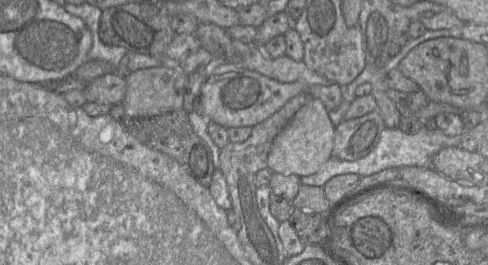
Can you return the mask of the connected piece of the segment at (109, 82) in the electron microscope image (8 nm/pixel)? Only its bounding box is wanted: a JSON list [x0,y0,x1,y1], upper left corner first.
[83,71,126,105]

